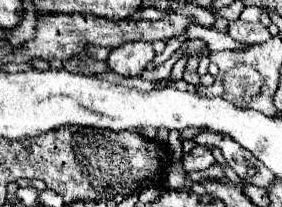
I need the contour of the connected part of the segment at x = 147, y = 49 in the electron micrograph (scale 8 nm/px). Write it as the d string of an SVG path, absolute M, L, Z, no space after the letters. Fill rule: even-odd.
M138 41L138 43L124 43L122 47L112 49L106 63L114 73L124 77L134 77L140 75L146 63L150 63L152 59L154 59L152 45Z

